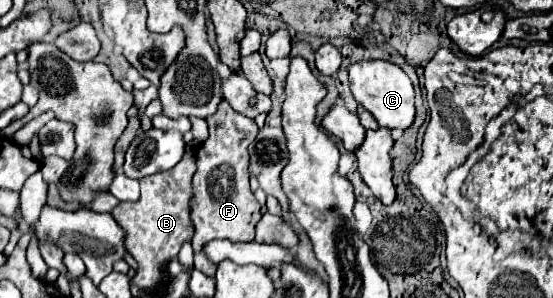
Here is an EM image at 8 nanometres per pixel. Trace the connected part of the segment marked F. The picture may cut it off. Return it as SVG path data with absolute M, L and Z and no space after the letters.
M227 100L219 110L207 118L209 138L197 148L197 172L193 176L195 196L191 200L191 218L195 224L193 252L195 268L203 274L215 276L217 266L205 256L203 248L209 240L227 238L232 242L250 242L255 238L255 224L261 220L261 208L249 186L249 154L247 148L257 136L257 126L251 118L235 112Z

